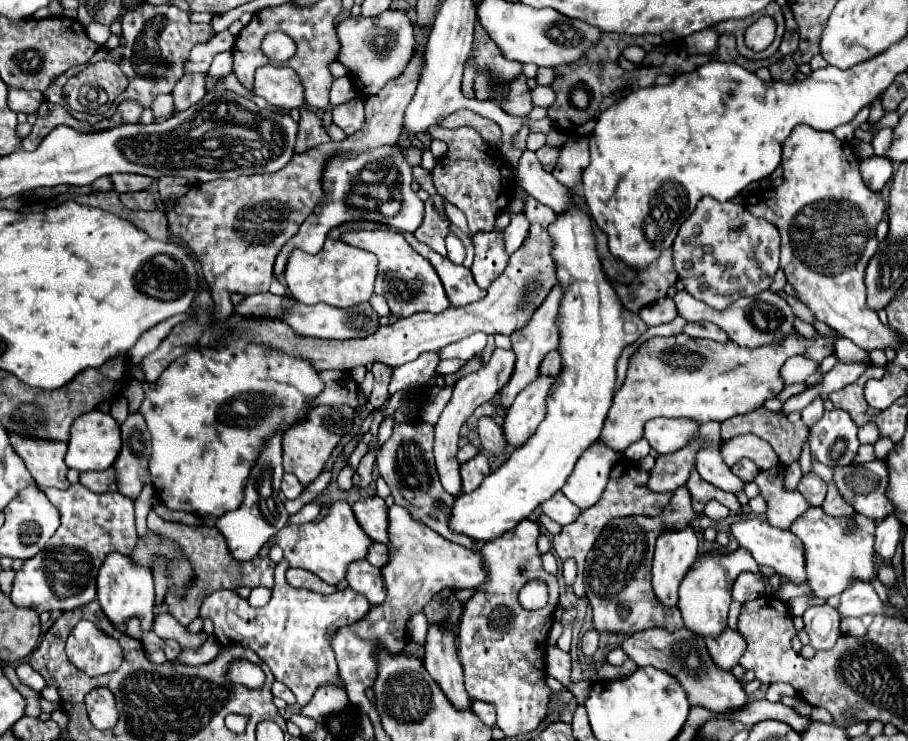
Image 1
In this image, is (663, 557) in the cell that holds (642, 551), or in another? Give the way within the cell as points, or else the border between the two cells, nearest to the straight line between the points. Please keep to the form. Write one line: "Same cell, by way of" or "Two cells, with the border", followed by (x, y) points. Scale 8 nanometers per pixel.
Two cells, with the border (655, 596), (653, 595), (651, 581), (651, 563), (656, 540), (659, 538), (660, 532), (669, 527), (682, 529), (687, 526)

